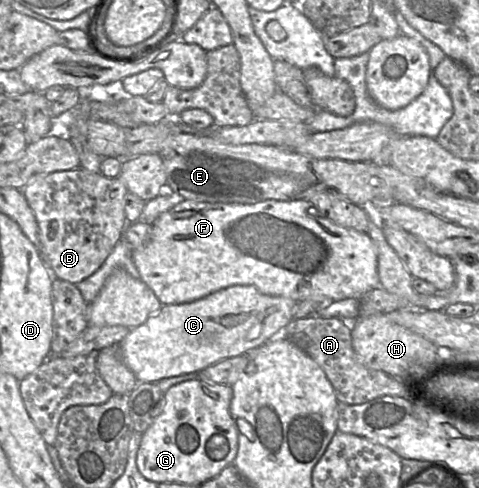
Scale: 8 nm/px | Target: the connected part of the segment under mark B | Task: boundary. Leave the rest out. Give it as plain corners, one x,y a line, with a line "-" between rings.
79,167
32,180
22,192
38,224
38,250
54,278
78,284
101,267
123,237
128,190
119,177
108,178

